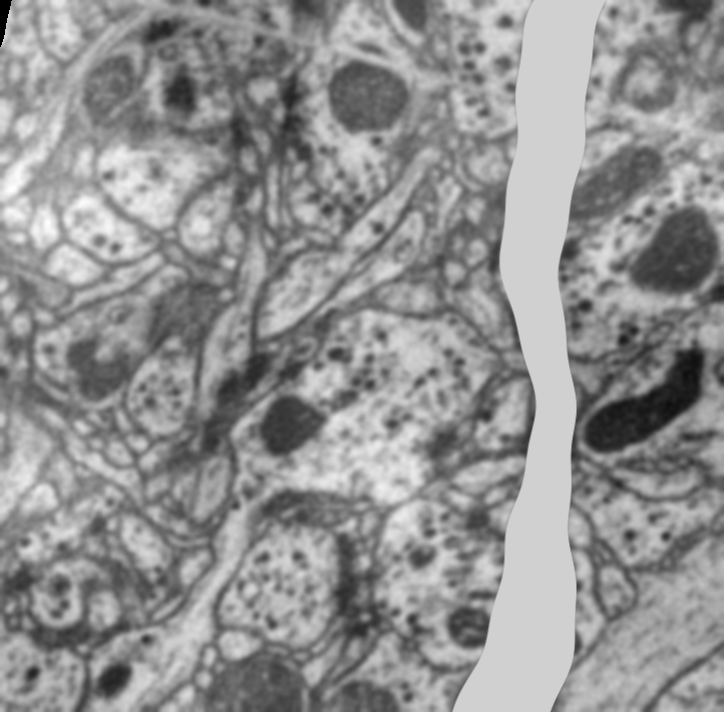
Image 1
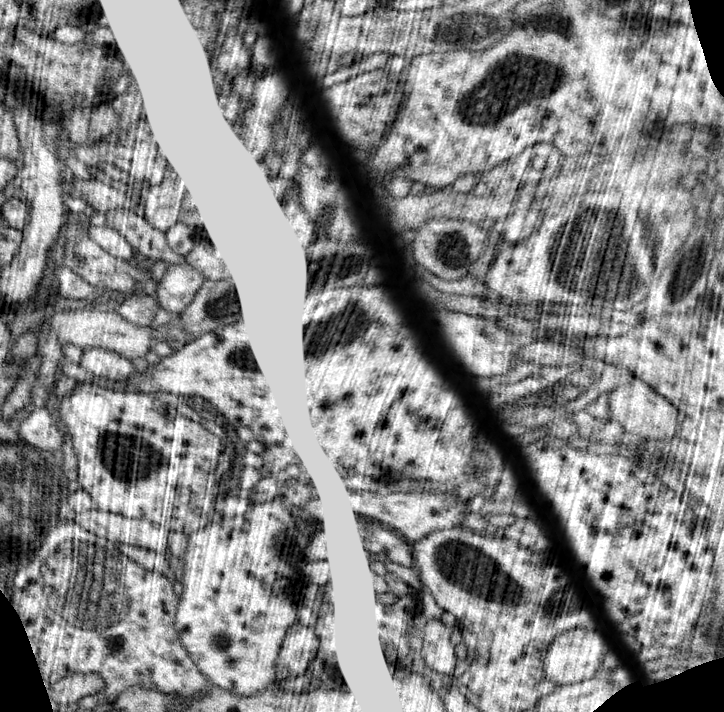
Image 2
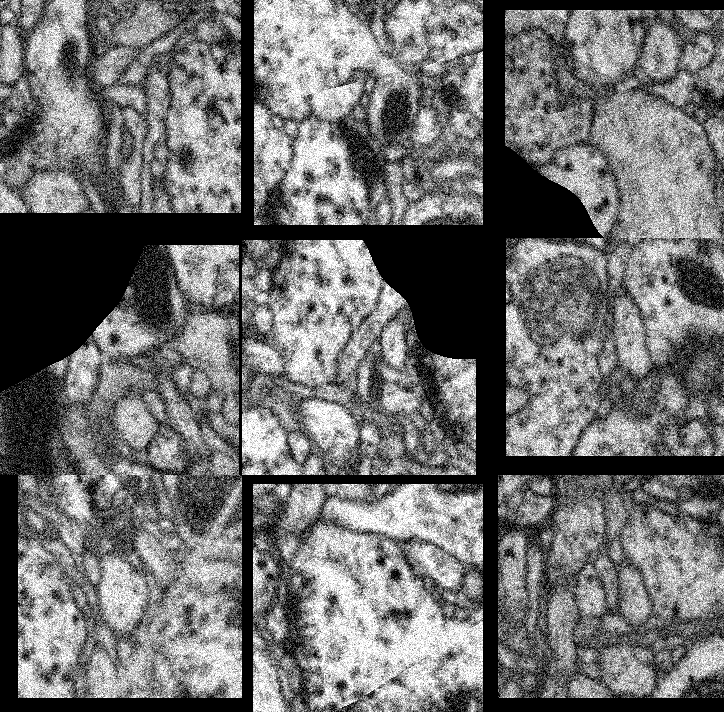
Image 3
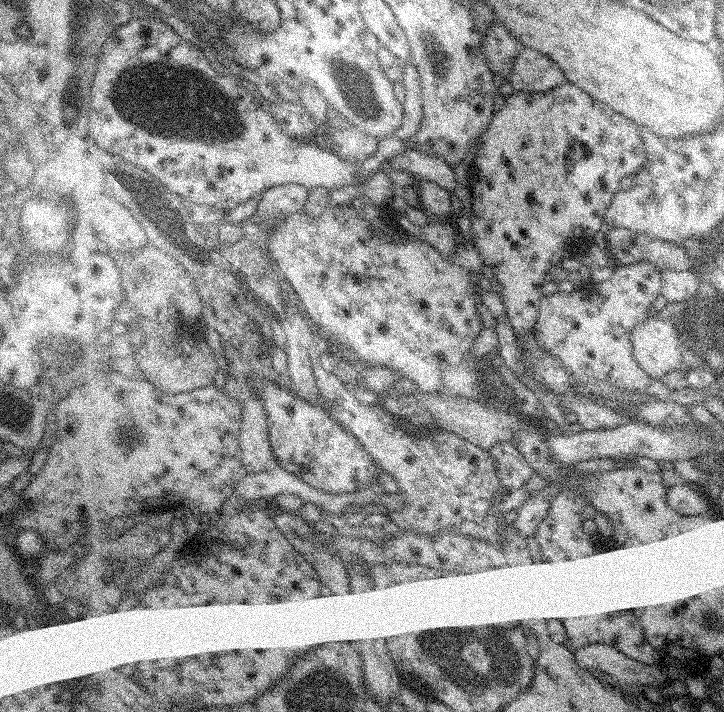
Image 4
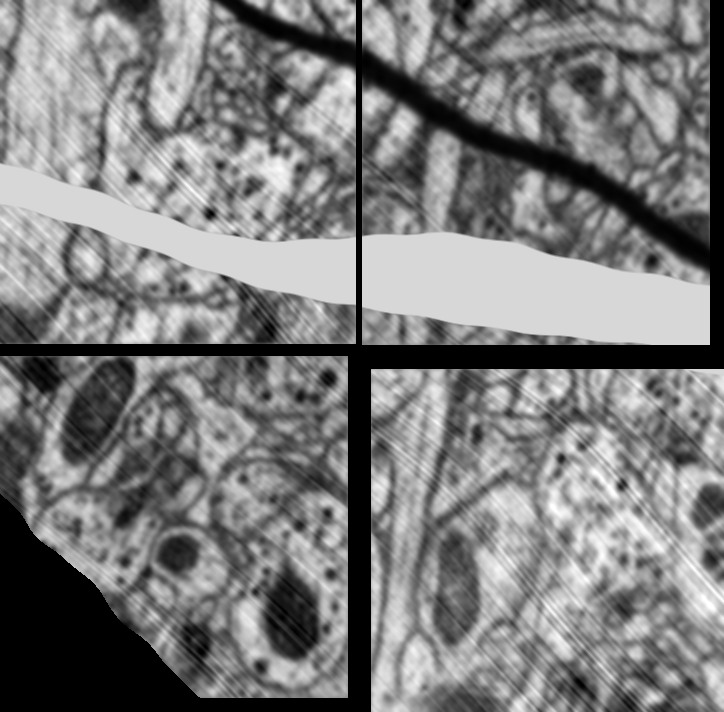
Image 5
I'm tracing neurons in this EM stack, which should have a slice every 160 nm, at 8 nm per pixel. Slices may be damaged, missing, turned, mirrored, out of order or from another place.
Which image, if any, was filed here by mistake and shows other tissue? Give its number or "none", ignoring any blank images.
none

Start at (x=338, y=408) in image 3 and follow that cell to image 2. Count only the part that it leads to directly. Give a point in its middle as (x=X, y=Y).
(x=358, y=109)

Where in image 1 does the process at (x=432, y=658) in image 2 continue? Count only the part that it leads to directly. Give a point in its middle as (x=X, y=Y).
(x=657, y=485)

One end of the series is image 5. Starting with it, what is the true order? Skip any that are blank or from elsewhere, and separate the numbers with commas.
5, 4, 1, 2, 3

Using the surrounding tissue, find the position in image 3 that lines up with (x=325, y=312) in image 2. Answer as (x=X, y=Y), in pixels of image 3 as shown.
(x=374, y=551)

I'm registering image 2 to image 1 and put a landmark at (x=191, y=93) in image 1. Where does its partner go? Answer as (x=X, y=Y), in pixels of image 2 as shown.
(x=508, y=94)

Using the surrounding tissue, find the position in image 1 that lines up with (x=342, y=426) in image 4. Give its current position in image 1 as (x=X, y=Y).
(x=319, y=304)

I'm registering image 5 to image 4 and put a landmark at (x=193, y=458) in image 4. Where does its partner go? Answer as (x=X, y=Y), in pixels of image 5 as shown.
(x=593, y=475)

